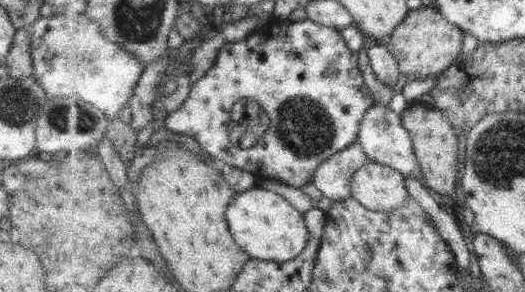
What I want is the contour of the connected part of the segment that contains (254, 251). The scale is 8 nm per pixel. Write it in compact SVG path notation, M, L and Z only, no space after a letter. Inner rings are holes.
M260 187L237 192L226 215L236 243L251 257L289 262L304 253L309 245L305 216L278 192Z

